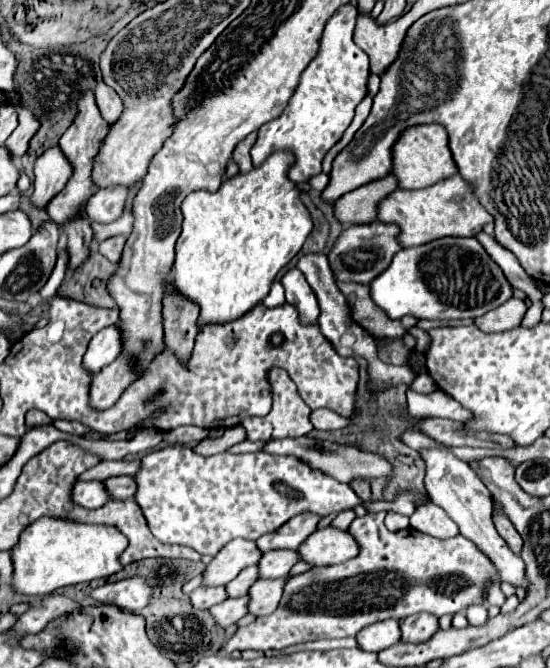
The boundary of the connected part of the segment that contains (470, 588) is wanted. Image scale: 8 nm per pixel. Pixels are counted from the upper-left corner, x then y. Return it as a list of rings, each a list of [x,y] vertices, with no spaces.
[[[376,512],[354,518],[348,532],[360,546],[358,556],[336,566],[312,568],[310,572],[288,578],[278,608],[238,628],[224,644],[224,650],[282,650],[298,642],[356,636],[364,626],[388,618],[402,620],[418,612],[428,612],[436,618],[444,614],[454,616],[468,606],[486,604],[488,586],[498,574],[492,560],[474,542],[468,542],[460,534],[438,540],[414,528],[390,532],[384,516],[386,512]]]

